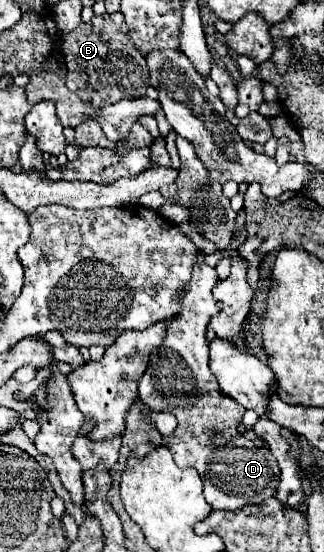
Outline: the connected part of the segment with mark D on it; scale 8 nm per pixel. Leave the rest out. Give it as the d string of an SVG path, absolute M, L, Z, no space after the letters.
M201 252L199 260L195 262L195 268L193 268L191 282L187 284L187 290L181 298L181 310L177 314L179 318L167 330L163 344L151 352L147 370L139 380L139 398L143 400L143 404L147 408L151 408L155 412L171 412L177 418L177 428L167 438L167 444L171 444L171 452L175 456L177 466L181 466L181 468L193 466L199 472L203 486L205 486L205 490L203 490L205 500L211 504L213 510L231 510L233 512L233 510L239 510L245 506L259 506L267 498L275 496L277 486L279 486L279 464L271 456L269 448L259 446L253 440L245 440L237 432L237 426L245 414L245 408L239 408L239 404L235 404L235 400L231 400L229 396L223 396L223 392L219 392L219 386L215 384L215 376L209 372L209 348L207 348L205 334L207 334L207 326L209 326L211 318L219 312L217 302L211 296L211 288L217 284L217 280L219 280L217 272L203 262L203 252Z

